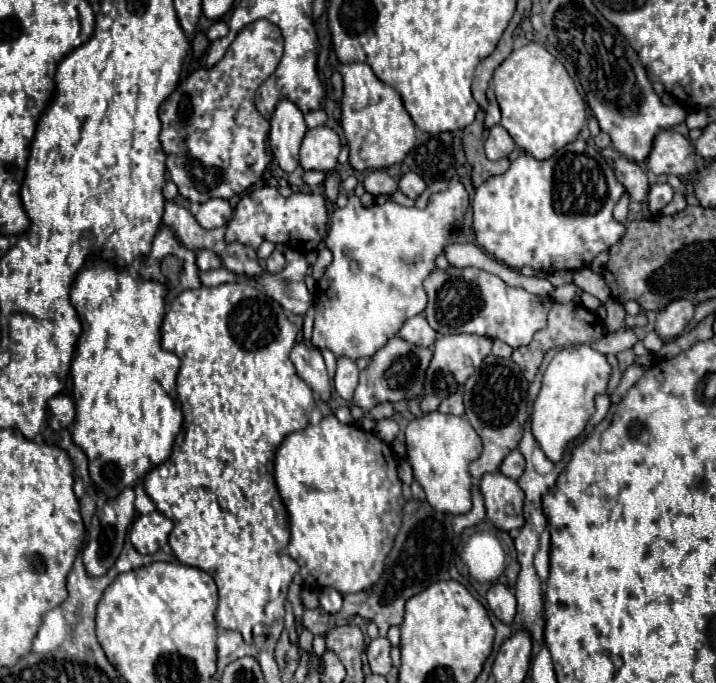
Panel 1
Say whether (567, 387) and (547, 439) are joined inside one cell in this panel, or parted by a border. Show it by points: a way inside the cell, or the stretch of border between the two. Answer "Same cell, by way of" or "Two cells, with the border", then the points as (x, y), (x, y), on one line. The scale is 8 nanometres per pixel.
Same cell, by way of (547, 438)

